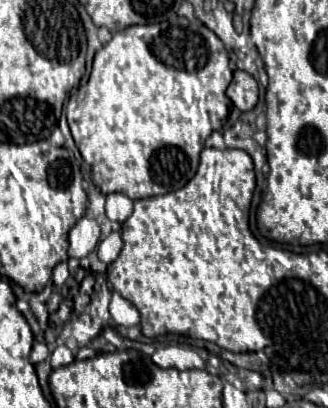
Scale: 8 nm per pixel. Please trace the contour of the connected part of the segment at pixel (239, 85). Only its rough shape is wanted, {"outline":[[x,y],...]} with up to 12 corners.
{"outline":[[236,69],[226,95],[240,111],[252,111],[258,83]]}

